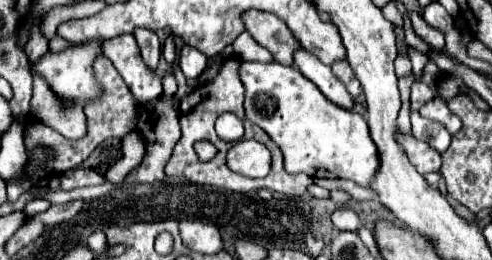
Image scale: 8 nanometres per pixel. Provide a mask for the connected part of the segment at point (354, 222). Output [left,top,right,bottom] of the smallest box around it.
[333,209,361,231]

